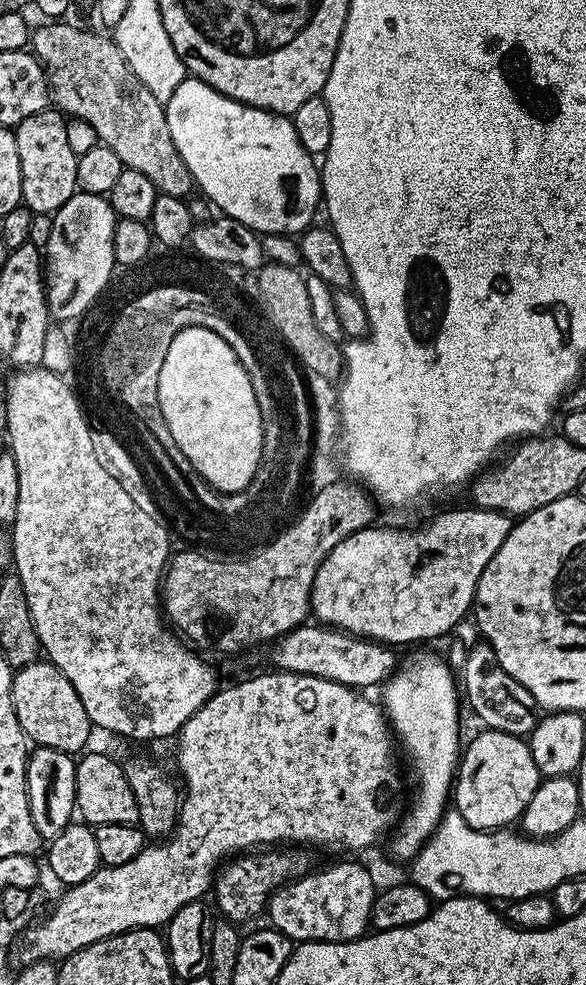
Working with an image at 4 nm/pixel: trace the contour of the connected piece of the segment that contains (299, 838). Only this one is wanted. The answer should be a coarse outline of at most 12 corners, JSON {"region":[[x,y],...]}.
{"region":[[279,670],[178,733],[172,835],[71,885],[21,965],[159,929],[261,846],[402,816],[383,707]]}

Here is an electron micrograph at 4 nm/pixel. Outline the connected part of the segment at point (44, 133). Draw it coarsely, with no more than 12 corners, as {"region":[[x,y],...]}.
{"region":[[66,120],[15,125],[23,207],[55,214],[76,195]]}

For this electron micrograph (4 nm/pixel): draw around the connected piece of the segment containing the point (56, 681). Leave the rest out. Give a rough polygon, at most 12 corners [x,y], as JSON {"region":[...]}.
{"region":[[47,659],[15,669],[12,701],[33,745],[83,753],[94,725]]}

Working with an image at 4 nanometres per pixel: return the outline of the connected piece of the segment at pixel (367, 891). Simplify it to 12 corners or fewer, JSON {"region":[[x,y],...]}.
{"region":[[360,864],[309,871],[268,898],[293,942],[369,931],[378,885]]}

